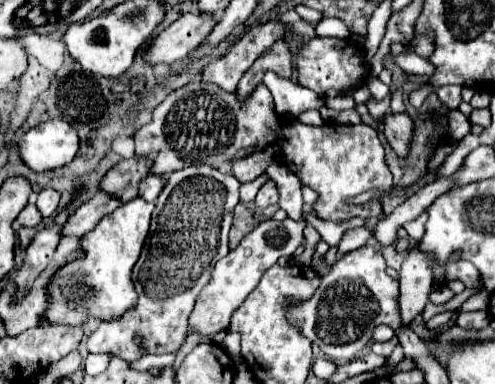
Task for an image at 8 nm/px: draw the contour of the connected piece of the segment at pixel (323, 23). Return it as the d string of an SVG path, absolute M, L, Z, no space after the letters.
M322 18L316 26L318 36L334 36L334 38L346 38L346 26L338 18Z

